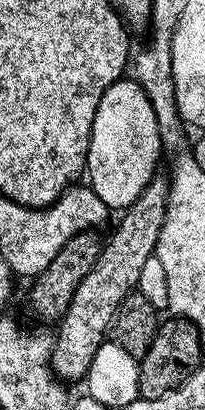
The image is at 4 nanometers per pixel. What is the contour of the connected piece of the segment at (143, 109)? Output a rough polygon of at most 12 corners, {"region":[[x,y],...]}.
{"region":[[134,78],[97,105],[85,179],[112,212],[156,178],[157,117]]}

